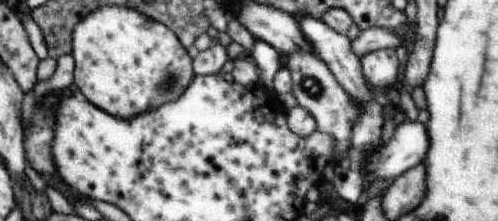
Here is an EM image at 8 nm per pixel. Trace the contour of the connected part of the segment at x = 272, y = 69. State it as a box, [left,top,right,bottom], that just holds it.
[246,39,280,97]

